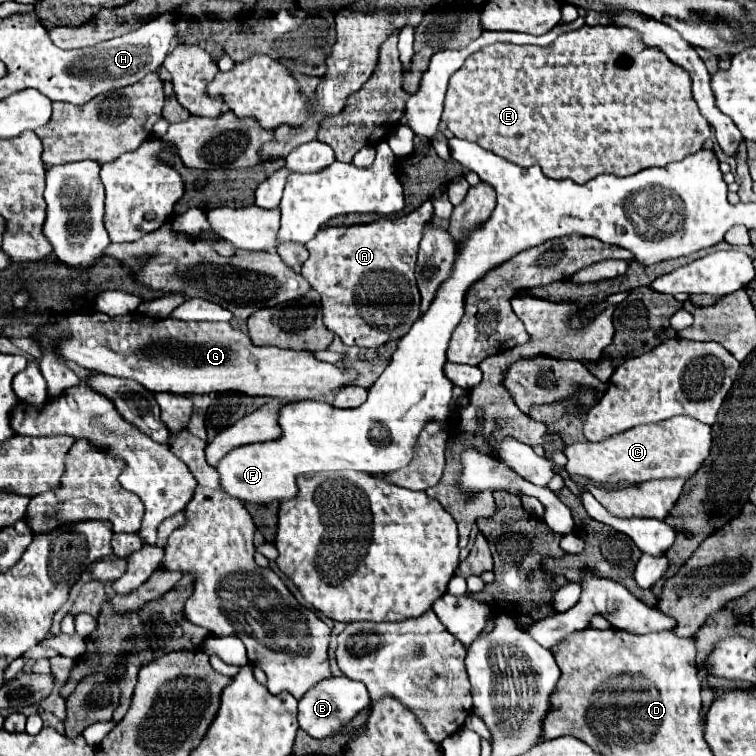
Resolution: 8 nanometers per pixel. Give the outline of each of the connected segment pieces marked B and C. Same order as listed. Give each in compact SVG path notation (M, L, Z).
M335 676L335 678L327 678L321 680L317 686L313 686L299 702L299 726L313 738L327 738L335 732L341 732L345 728L345 724L363 708L367 708L371 704L369 692L365 688L365 684L355 682L347 676Z
M677 416L673 420L665 422L651 422L641 424L631 430L625 430L617 436L609 436L603 442L590 442L587 440L567 445L564 453L568 459L566 466L579 466L579 476L585 476L593 480L593 484L617 484L617 482L647 482L647 480L659 480L659 478L689 478L695 474L695 470L701 466L701 462L709 456L711 448L711 428L707 424L697 422L689 416Z

